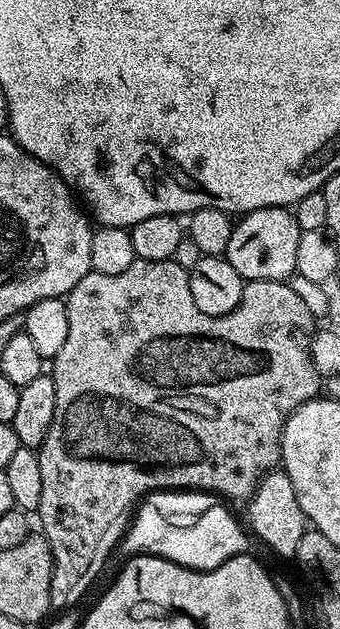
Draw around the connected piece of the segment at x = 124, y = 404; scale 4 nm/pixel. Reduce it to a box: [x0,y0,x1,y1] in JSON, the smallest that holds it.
[36,258,320,612]

